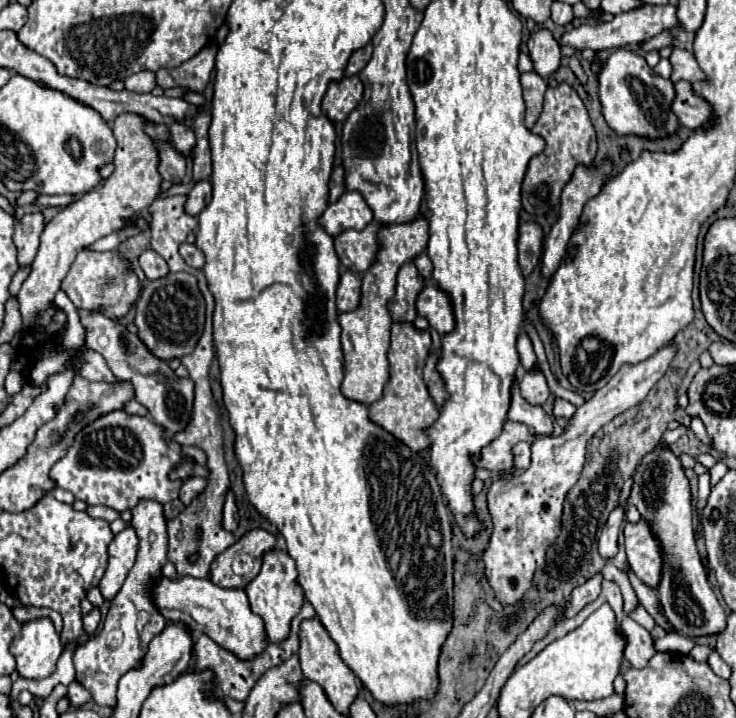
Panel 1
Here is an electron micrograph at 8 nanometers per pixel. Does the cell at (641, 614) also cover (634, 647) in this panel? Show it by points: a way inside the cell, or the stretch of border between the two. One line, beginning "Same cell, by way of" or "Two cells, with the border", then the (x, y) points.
Two cells, with the border (628, 615), (650, 632)

